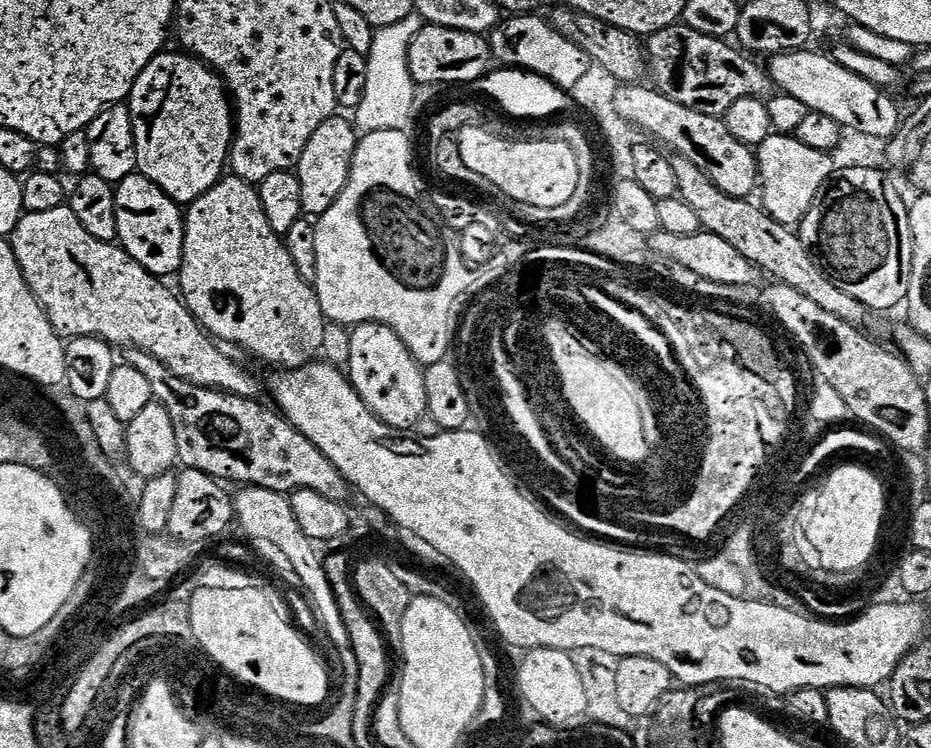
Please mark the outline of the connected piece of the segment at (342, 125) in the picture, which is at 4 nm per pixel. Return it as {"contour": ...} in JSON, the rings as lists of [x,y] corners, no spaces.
{"contour":[[[343,115],[332,116],[314,132],[314,138],[306,144],[306,150],[302,150],[302,158],[295,166],[295,174],[302,186],[302,206],[304,216],[319,218],[338,202],[342,190],[346,190],[352,159],[356,153],[358,143],[358,129],[351,119],[343,120]]]}

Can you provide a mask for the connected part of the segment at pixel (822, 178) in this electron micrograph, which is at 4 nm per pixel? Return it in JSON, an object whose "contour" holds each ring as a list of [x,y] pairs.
{"contour":[[[773,134],[758,145],[760,182],[764,200],[762,207],[778,222],[796,226],[803,221],[826,185],[833,179],[832,156],[803,145],[795,135]]]}

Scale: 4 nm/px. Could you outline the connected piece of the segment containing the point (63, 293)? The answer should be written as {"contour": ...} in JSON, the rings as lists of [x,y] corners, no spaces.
{"contour":[[[71,207],[45,210],[42,214],[25,212],[12,232],[10,243],[30,290],[38,298],[60,337],[96,336],[117,349],[137,348],[158,358],[158,362],[191,384],[214,388],[217,392],[229,392],[232,396],[247,400],[255,400],[261,395],[259,382],[223,352],[225,349],[204,331],[183,299],[173,289],[172,293],[164,285],[167,283],[163,279],[149,274],[137,260],[130,258],[119,243],[107,244],[94,238],[94,234],[89,234],[82,227],[82,222],[74,218]]]}

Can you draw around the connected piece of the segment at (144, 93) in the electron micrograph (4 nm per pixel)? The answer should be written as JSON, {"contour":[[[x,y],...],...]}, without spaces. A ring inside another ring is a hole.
{"contour":[[[161,51],[147,64],[126,103],[134,128],[136,167],[176,204],[187,206],[208,193],[225,175],[236,133],[236,114],[224,78],[211,65],[185,52]]]}

